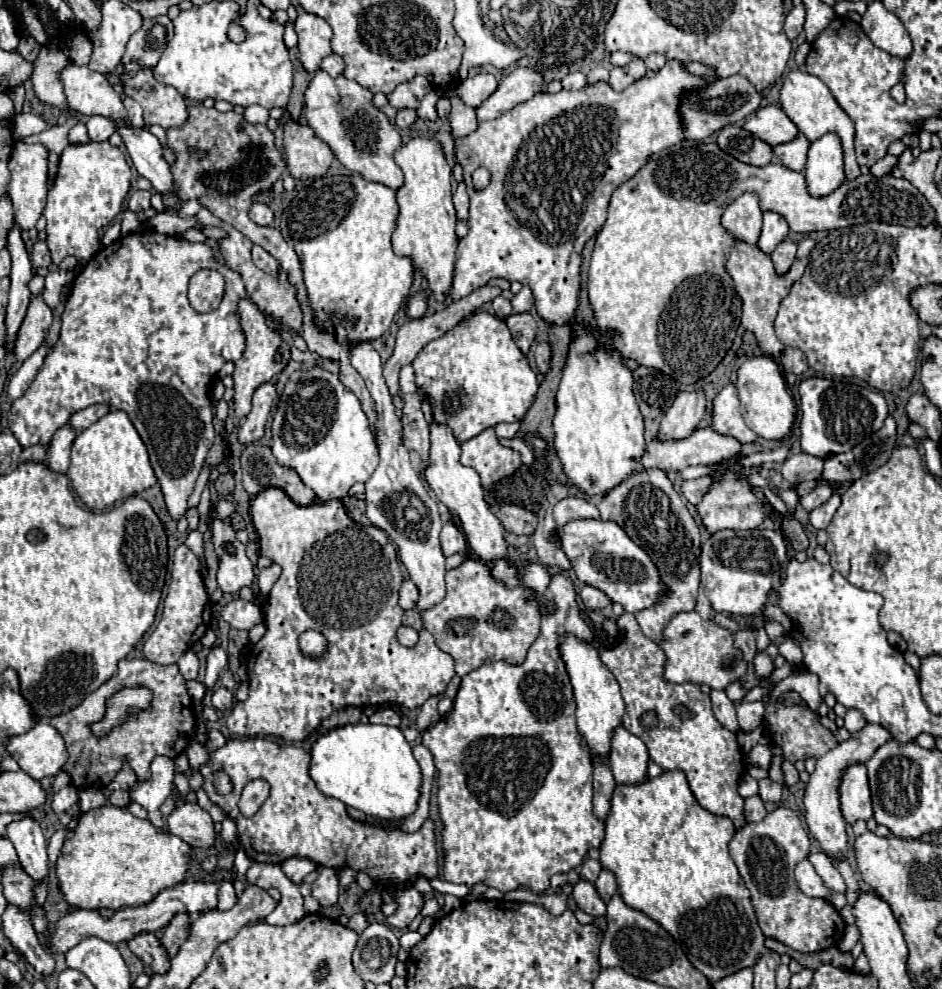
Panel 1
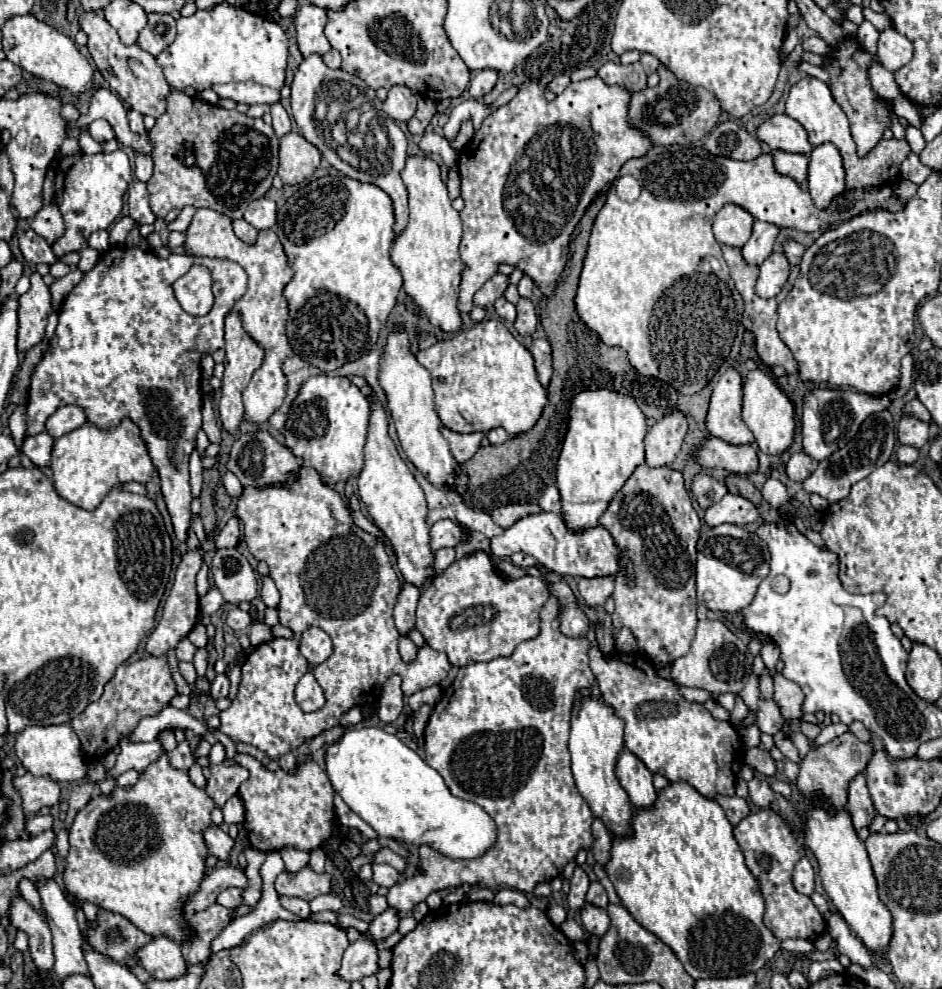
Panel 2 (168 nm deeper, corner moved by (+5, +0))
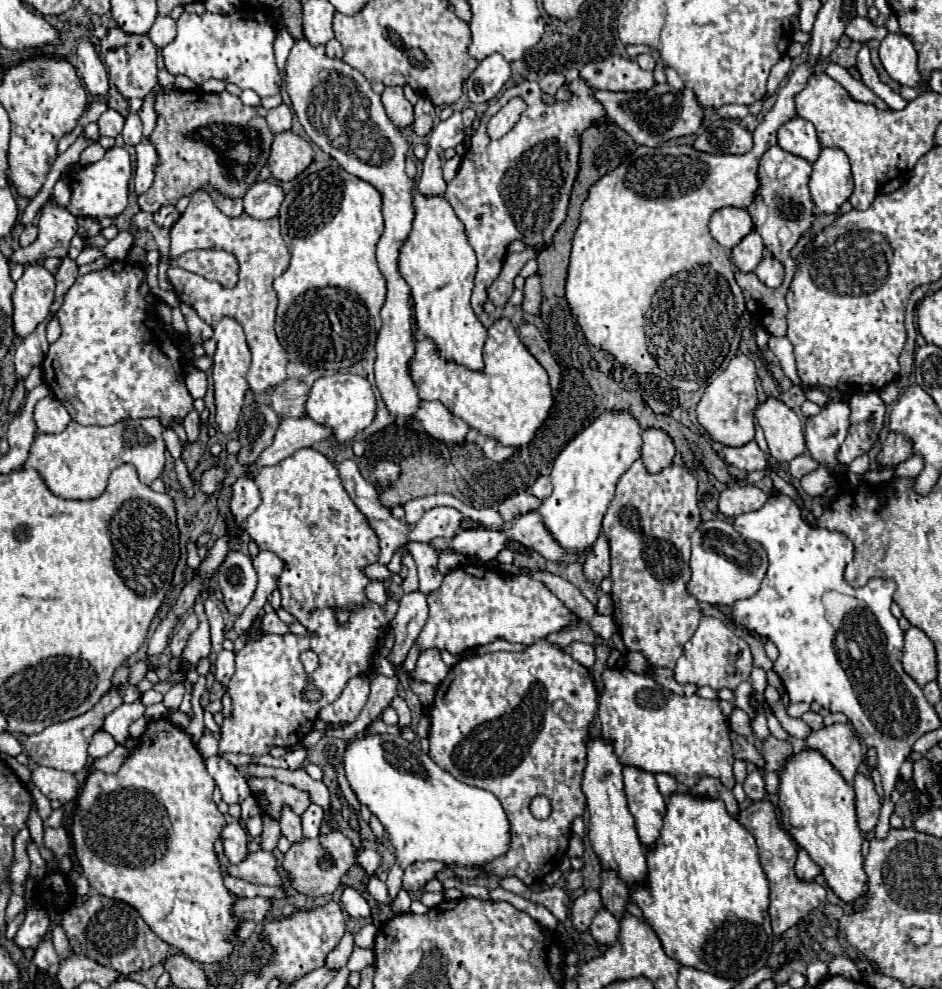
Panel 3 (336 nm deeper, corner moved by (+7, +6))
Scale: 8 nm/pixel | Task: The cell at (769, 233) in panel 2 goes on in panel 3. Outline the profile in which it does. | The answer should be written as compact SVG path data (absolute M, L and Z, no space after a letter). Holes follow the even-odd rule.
M751 231L739 245L735 245L729 253L729 259L733 261L733 265L743 271L743 273L751 273L757 269L759 261L763 259L763 241L759 237L757 231Z

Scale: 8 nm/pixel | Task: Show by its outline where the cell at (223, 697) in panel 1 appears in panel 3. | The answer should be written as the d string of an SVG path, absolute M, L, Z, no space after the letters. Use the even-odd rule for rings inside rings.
M221 651L217 655L217 663L215 663L215 677L225 685L231 675L235 673L235 653L233 651Z

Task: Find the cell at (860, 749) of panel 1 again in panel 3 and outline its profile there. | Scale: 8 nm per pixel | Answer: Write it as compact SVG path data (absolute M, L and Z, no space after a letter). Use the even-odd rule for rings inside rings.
M835 723L821 727L819 731L811 731L811 735L805 739L805 745L821 751L847 783L853 781L853 775L863 763L863 743L847 723Z

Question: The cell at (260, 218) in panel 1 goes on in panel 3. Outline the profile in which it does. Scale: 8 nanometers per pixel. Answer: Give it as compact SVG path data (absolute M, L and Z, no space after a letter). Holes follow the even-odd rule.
M255 181L243 197L245 213L249 213L255 219L271 219L279 213L283 197L285 197L285 193L279 183Z

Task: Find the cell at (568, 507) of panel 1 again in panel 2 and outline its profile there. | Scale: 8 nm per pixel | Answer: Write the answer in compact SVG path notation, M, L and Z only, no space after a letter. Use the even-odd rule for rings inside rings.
M549 485L541 499L539 499L539 507L541 511L553 511L553 513L561 513L561 497L559 497L559 489L555 485Z

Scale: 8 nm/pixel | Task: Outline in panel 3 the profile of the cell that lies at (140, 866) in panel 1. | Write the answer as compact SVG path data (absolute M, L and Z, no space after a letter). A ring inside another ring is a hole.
M167 717L151 719L147 723L145 733L139 737L137 747L129 753L129 757L123 761L123 765L119 767L117 773L103 773L103 771L97 771L97 769L89 773L89 777L83 785L83 791L77 799L77 811L75 811L73 829L71 829L75 855L81 863L83 877L87 877L91 889L95 889L97 893L101 893L105 897L113 897L113 899L119 899L119 901L129 903L131 907L135 907L155 935L159 935L165 943L169 943L171 947L183 951L187 957L191 957L193 961L199 961L199 963L221 963L223 959L227 959L233 953L235 945L237 945L237 929L239 929L239 919L233 915L233 905L239 897L235 897L223 885L223 871L219 867L219 859L217 859L215 849L213 849L213 845L219 839L219 835L223 831L223 825L225 825L225 817L217 809L217 803L213 801L213 795L211 795L213 789L215 789L215 781L209 777L209 773L205 769L205 761L203 761L201 753L197 751L191 735L185 733L183 729L179 729L177 725L173 725Z

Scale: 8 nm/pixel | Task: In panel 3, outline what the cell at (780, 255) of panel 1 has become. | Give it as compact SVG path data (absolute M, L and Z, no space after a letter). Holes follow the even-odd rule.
M765 257L765 259L759 263L755 275L757 275L759 281L765 283L767 287L779 287L781 281L783 281L783 265L781 265L775 257Z

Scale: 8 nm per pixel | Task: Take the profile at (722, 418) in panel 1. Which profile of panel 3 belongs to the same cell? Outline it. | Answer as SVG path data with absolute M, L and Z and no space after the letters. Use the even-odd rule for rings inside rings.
M737 355L731 359L729 367L715 377L701 401L697 403L697 419L701 427L711 435L713 441L719 441L727 447L743 447L755 437L755 407L757 407L757 389L755 389L755 365L747 355Z

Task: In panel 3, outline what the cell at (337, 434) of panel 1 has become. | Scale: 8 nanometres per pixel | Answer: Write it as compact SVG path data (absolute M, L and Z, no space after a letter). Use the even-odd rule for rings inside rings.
M335 373L317 379L307 401L307 415L313 421L331 427L333 439L337 441L349 441L359 431L369 427L371 421L375 419L375 409L377 409L377 401L371 383L365 377L353 373Z

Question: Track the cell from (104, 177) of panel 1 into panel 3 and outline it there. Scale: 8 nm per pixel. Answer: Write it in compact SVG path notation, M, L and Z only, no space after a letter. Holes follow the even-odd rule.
M113 147L105 157L93 165L79 165L71 177L71 203L67 211L75 217L117 217L127 207L127 187L131 179L131 159L125 147Z

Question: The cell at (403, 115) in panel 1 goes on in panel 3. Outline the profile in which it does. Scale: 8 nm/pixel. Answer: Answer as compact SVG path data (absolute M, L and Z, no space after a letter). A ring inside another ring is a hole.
M419 97L417 105L415 105L415 123L413 123L413 131L419 137L425 137L431 133L433 129L433 121L435 121L435 107L427 97Z

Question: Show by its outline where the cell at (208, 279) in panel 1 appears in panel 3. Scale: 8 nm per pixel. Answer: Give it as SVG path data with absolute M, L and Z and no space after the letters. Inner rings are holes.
M195 191L190 196L190 202L185 213L171 227L171 259L181 257L187 251L195 249L223 249L233 253L239 263L239 281L235 287L225 289L215 281L207 281L197 273L189 273L181 267L169 267L167 279L173 285L175 295L181 303L191 305L199 317L215 327L225 315L239 321L247 335L247 345L251 349L253 361L247 373L247 383L251 391L263 393L269 387L275 387L285 381L285 365L287 353L275 335L275 307L277 295L273 291L273 279L281 275L289 267L289 251L279 233L279 219L253 219L247 213L239 217L227 217L213 203L209 193Z

